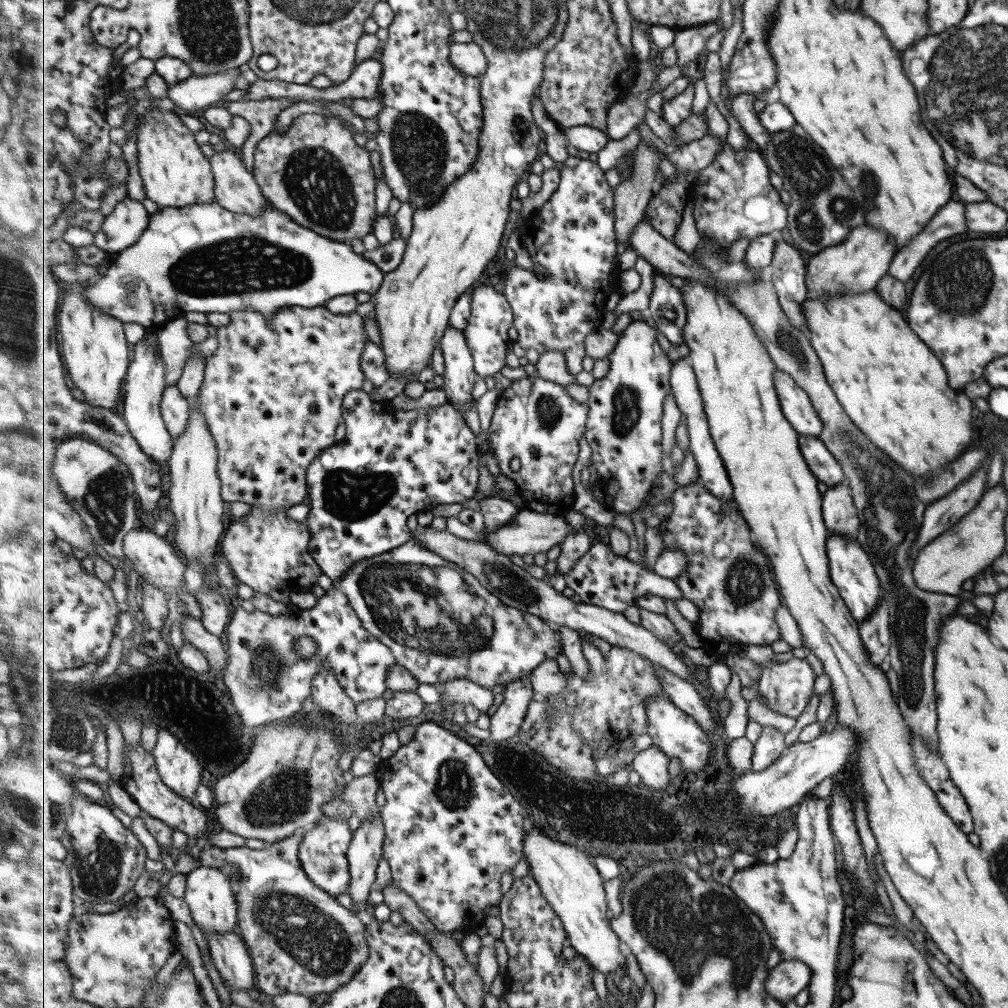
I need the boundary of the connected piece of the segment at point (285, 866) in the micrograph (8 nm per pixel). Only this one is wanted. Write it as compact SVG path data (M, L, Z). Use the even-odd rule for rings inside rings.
M300 830L283 840L270 843L263 850L246 847L227 850L209 848L200 853L200 866L226 872L236 883L236 900L239 903L238 925L252 953L259 987L270 999L287 993L311 999L321 992L335 992L340 986L347 984L369 958L367 918L341 906L336 897L317 886L305 872L299 859L299 849L305 832L306 830ZM236 874L242 876L238 882L233 878Z

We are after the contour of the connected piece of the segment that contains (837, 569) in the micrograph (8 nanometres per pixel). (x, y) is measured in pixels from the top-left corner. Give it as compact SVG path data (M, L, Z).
M828 533L827 557L832 584L837 585L837 588L840 589L844 604L848 605L851 615L860 624L880 599L881 586L875 576L873 565L865 551L859 547L856 539L850 539L837 533Z

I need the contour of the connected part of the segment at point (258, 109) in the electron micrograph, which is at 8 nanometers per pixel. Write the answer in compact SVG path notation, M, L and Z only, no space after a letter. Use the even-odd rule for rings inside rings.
M269 98L265 100L230 101L227 108L233 116L242 117L249 123L250 131L248 138L239 148L239 153L243 164L247 166L249 172L253 171L254 151L257 143L263 140L274 128L278 122L277 118L299 101L283 98Z

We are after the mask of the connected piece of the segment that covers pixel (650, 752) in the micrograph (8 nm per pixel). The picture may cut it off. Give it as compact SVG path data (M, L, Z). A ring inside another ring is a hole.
M657 745L638 751L633 757L632 768L649 789L665 792L671 782L675 782L669 774L669 755Z

